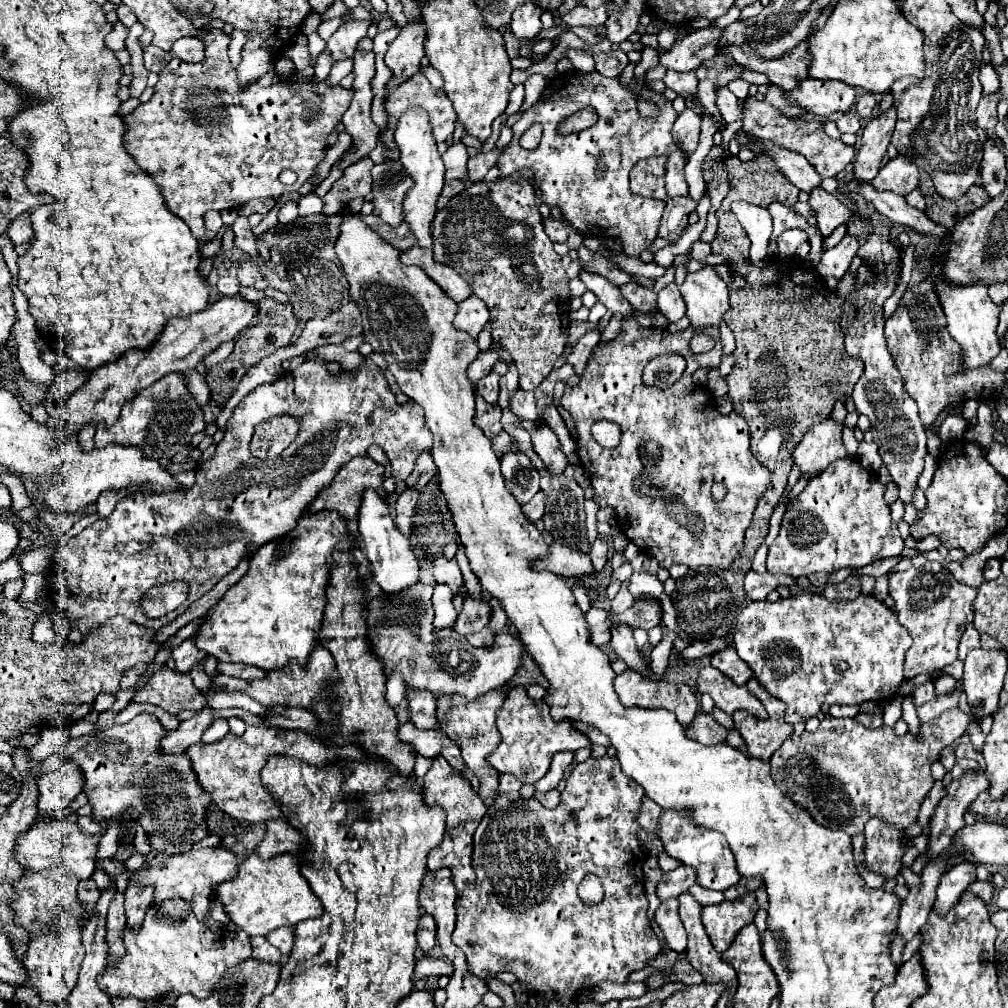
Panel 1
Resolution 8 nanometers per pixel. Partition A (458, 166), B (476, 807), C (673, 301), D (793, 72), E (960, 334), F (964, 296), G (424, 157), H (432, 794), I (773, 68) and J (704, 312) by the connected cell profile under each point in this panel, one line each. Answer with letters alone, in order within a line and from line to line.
A
B H
C
D I
E F
G
J

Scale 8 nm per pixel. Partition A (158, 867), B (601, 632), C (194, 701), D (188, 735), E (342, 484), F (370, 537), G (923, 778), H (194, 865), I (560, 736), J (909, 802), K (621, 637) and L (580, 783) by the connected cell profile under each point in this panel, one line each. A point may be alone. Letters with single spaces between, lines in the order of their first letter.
A H
B
C
D
E
F
G J
I
K
L

